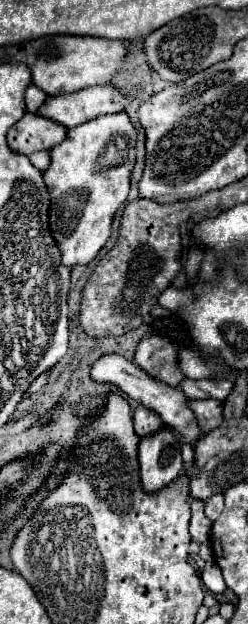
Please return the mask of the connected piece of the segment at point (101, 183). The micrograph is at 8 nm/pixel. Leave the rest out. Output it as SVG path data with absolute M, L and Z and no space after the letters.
M119 112L103 114L69 128L65 142L49 152L51 164L49 170L43 172L51 192L49 222L67 266L89 264L111 238L113 218L129 194L135 168L135 142L135 126L127 112Z

